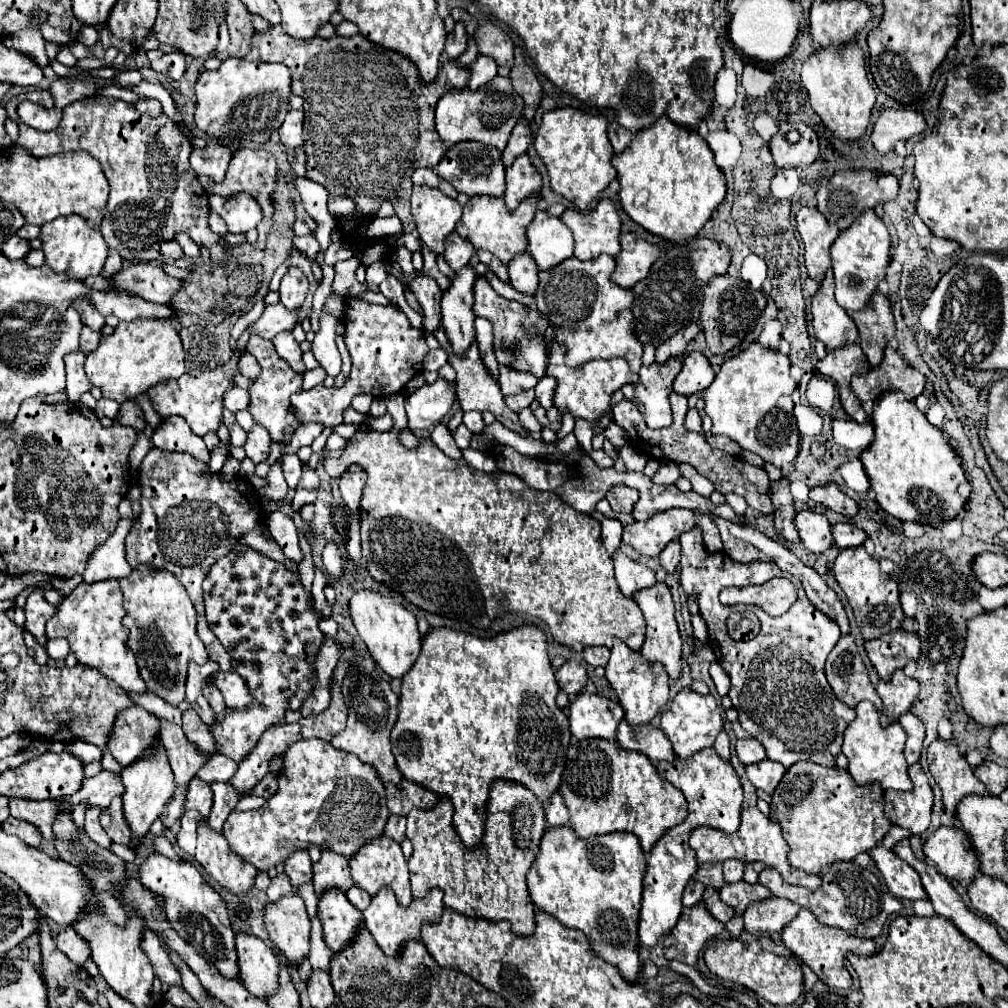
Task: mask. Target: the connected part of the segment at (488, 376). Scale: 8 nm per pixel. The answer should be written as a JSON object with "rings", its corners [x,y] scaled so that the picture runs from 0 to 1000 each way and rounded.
{"rings":[[[435,326],[435,330],[431,330],[431,334],[435,336],[437,344],[444,350],[444,360],[446,360],[446,362],[450,364],[450,368],[452,368],[454,400],[456,400],[456,404],[458,404],[460,408],[468,408],[468,406],[472,406],[472,408],[488,408],[490,414],[492,414],[498,422],[502,422],[504,426],[508,426],[508,428],[512,428],[512,430],[516,430],[516,432],[522,432],[522,426],[516,422],[512,410],[502,404],[500,392],[498,392],[496,386],[494,386],[494,380],[490,378],[488,370],[486,370],[484,364],[480,362],[480,358],[478,358],[478,354],[476,354],[476,348],[474,348],[474,338],[470,338],[470,342],[466,342],[466,346],[464,346],[458,354],[446,354],[446,342],[442,342],[442,330],[440,330],[440,326]]]}

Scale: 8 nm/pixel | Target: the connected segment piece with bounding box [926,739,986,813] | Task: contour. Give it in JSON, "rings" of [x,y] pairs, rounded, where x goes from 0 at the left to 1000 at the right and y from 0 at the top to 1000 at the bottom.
{"rings":[[[927,733],[919,745],[923,767],[935,783],[935,795],[940,807],[946,807],[948,797],[962,787],[978,789],[978,781],[966,771],[964,761],[946,735]]]}

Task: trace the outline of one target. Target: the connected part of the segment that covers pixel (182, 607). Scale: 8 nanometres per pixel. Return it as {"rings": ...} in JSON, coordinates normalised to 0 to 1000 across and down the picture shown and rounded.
{"rings":[[[135,561],[125,574],[129,580],[119,582],[125,604],[121,620],[125,620],[129,626],[127,642],[135,652],[137,666],[145,676],[147,686],[155,688],[169,699],[177,699],[183,695],[187,658],[194,656],[200,660],[206,654],[194,628],[194,604],[188,598],[185,584],[181,584],[177,572],[169,570],[169,566],[153,564],[151,561]]]}

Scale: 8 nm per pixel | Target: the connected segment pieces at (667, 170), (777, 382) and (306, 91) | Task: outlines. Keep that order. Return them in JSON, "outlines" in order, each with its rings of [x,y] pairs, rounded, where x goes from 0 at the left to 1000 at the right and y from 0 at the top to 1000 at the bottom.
{"outlines":[[[[655,116],[645,128],[629,132],[629,138],[621,150],[607,156],[607,164],[613,170],[615,201],[619,209],[645,231],[667,237],[671,241],[679,241],[681,237],[688,235],[704,217],[712,201],[720,195],[720,176],[708,162],[708,152],[698,136],[690,128],[677,128],[677,124],[669,124],[669,120],[663,116]]],[[[752,338],[744,340],[730,354],[718,358],[706,382],[696,388],[696,396],[700,400],[698,408],[706,416],[706,432],[720,432],[726,438],[730,438],[736,445],[754,451],[758,457],[766,459],[768,463],[772,465],[780,463],[790,455],[794,441],[794,428],[790,422],[790,414],[786,410],[788,386],[790,386],[790,378],[784,372],[784,356],[778,350],[772,350],[770,346],[756,344]]],[[[278,25],[268,27],[264,33],[254,33],[250,45],[258,51],[258,61],[286,64],[290,70],[290,92],[302,98],[306,178],[319,182],[331,193],[345,193],[353,199],[353,213],[337,217],[341,235],[347,241],[355,241],[357,229],[351,229],[351,223],[365,221],[379,199],[389,199],[401,229],[409,229],[407,176],[415,166],[433,166],[444,150],[444,144],[431,128],[433,102],[440,92],[462,86],[466,66],[444,59],[433,80],[421,82],[407,59],[379,49],[359,35],[292,39]]]]}

